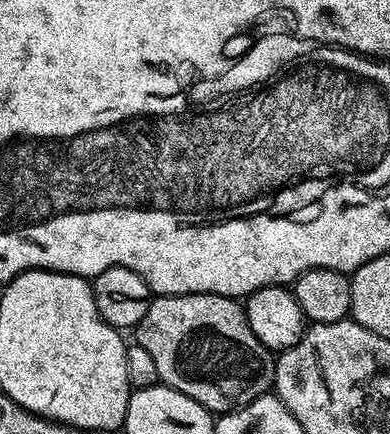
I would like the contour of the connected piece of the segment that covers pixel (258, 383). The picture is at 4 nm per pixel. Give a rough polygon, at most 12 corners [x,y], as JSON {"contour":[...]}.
{"contour":[[155,296],[158,380],[221,415],[274,384],[241,300]]}

